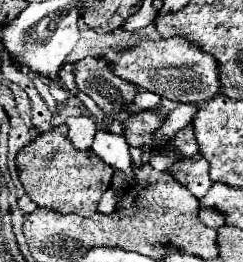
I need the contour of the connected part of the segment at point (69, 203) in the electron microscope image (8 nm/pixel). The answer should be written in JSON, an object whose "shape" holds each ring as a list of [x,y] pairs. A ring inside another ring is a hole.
{"shape":[[[58,125],[48,133],[42,133],[38,139],[28,143],[16,157],[18,177],[24,185],[26,195],[38,205],[48,207],[60,213],[76,213],[82,217],[92,217],[98,209],[100,197],[110,187],[114,169],[104,165],[100,157],[92,155],[92,149],[76,149],[66,137],[68,127]]]}

